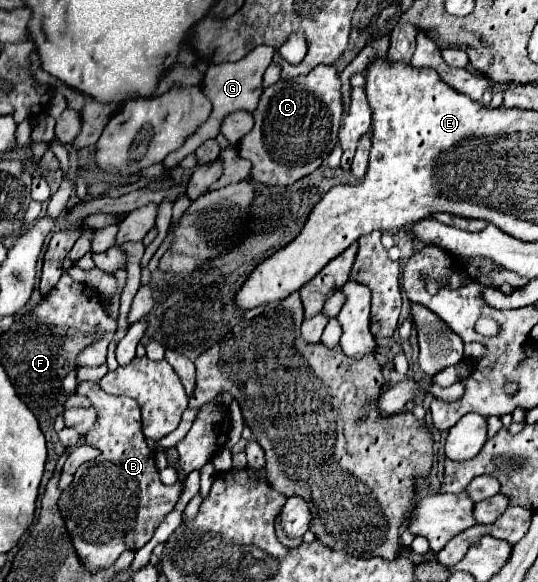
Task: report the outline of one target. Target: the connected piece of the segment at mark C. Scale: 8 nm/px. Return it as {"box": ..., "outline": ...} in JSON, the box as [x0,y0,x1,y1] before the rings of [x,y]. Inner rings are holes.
{"box":[238,65,342,187],"outline":[[[320,65],[308,75],[266,87],[254,111],[256,123],[238,145],[240,157],[252,163],[250,179],[286,187],[316,171],[338,143],[342,115],[340,73],[334,65]]]}

